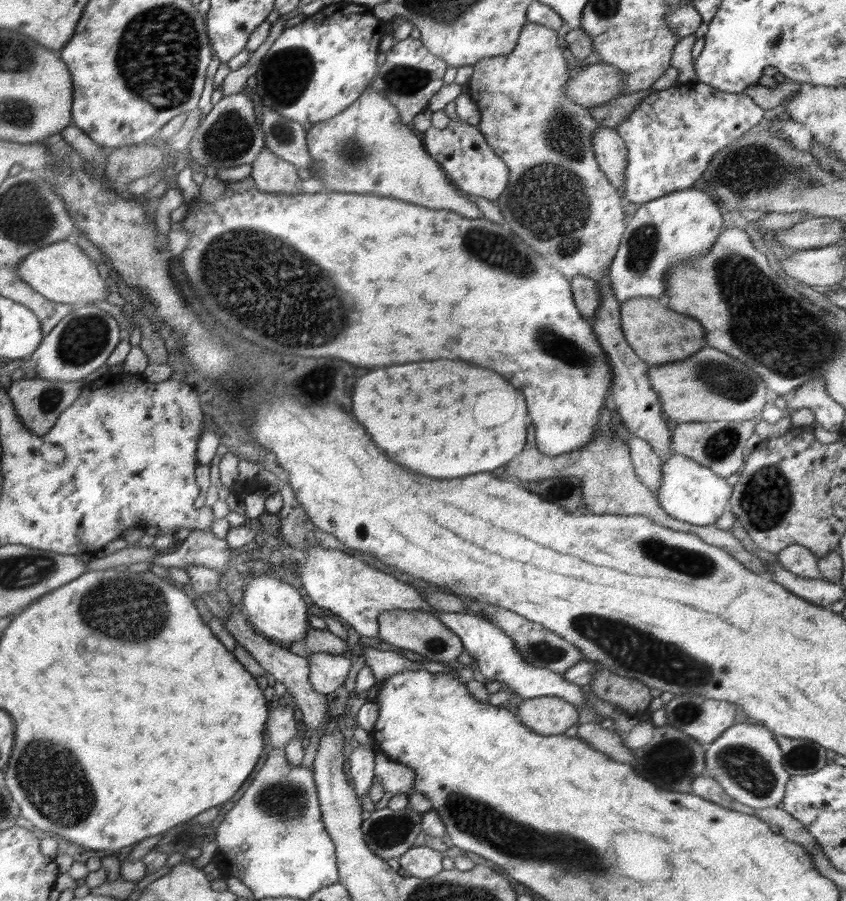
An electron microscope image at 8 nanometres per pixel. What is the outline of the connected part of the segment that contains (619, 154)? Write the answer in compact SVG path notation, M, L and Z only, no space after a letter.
M598 127L592 133L592 148L600 170L608 177L616 191L624 193L624 169L626 169L626 146L619 130L610 127Z

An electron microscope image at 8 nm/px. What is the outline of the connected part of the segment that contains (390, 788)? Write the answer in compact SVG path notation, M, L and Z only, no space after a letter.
M383 752L375 753L375 776L376 780L382 784L382 788L384 788L384 792L387 795L407 794L410 792L410 789L414 788L414 770L399 762L393 761Z

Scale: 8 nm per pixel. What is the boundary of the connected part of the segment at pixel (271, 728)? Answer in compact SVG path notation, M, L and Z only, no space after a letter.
M278 704L272 706L267 724L268 738L270 738L270 744L273 748L282 750L298 734L298 725L294 718L294 712L292 712L292 708L286 708L285 704L284 708L278 708Z

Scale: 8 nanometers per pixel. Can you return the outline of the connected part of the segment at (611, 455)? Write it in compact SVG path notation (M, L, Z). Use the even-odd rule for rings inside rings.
M528 423L527 429L527 440L524 449L508 464L508 472L512 476L516 476L518 480L524 480L524 482L530 482L530 480L544 480L544 478L550 478L550 476L574 476L576 478L581 478L582 480L582 503L586 504L588 512L594 514L619 514L619 515L644 515L650 517L652 521L656 524L666 526L672 530L677 530L685 533L692 533L700 537L704 542L712 544L714 546L719 546L719 548L724 548L733 558L736 558L744 567L748 567L750 570L759 573L760 575L767 575L766 567L769 566L768 561L764 561L762 558L757 557L754 553L745 550L744 546L730 531L723 529L718 529L716 524L708 524L706 526L693 525L688 522L678 520L670 516L658 502L658 499L654 494L647 490L647 487L642 484L636 475L634 465L632 464L631 455L629 454L629 449L627 445L624 445L620 440L613 440L611 437L611 444L604 440L601 431L597 430L593 440L584 446L581 450L574 451L569 454L559 455L559 456L547 456L546 454L541 454L537 450L537 445L535 442L535 430L533 426Z

